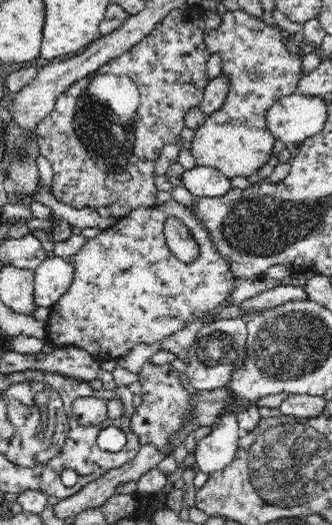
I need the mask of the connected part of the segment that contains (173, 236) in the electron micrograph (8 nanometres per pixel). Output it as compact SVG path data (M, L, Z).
M169 215L164 224L164 235L169 248L181 261L193 262L200 254L200 248L187 225L175 215Z

